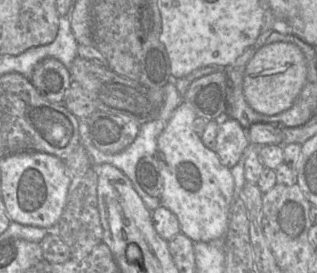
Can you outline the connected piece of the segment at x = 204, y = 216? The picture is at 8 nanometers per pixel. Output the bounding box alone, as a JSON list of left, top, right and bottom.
[153,101,234,242]

